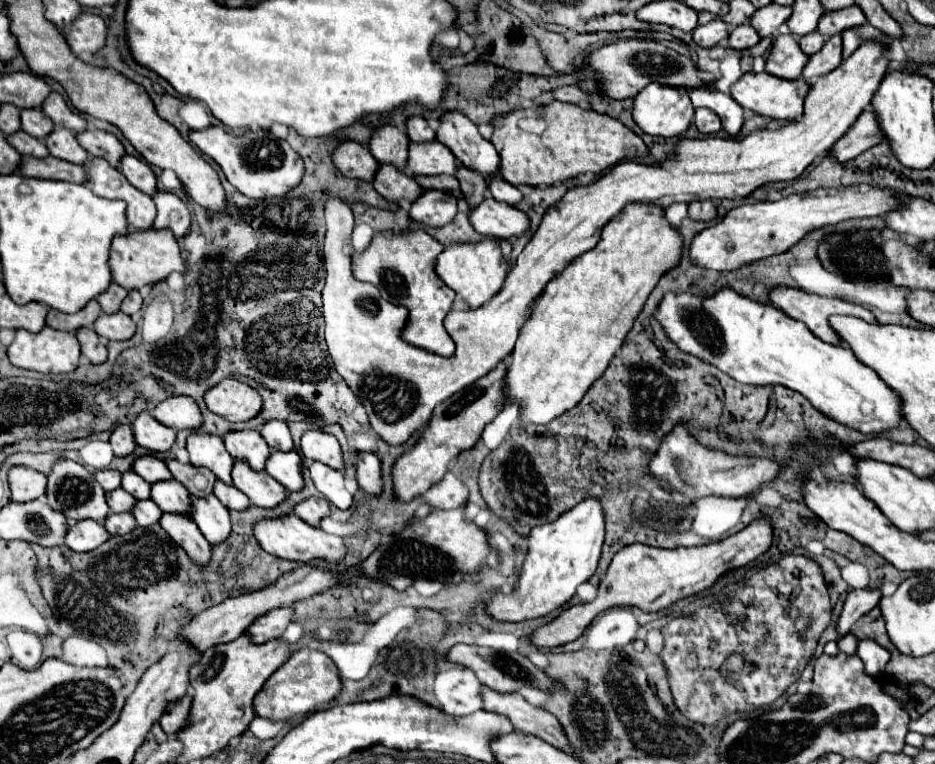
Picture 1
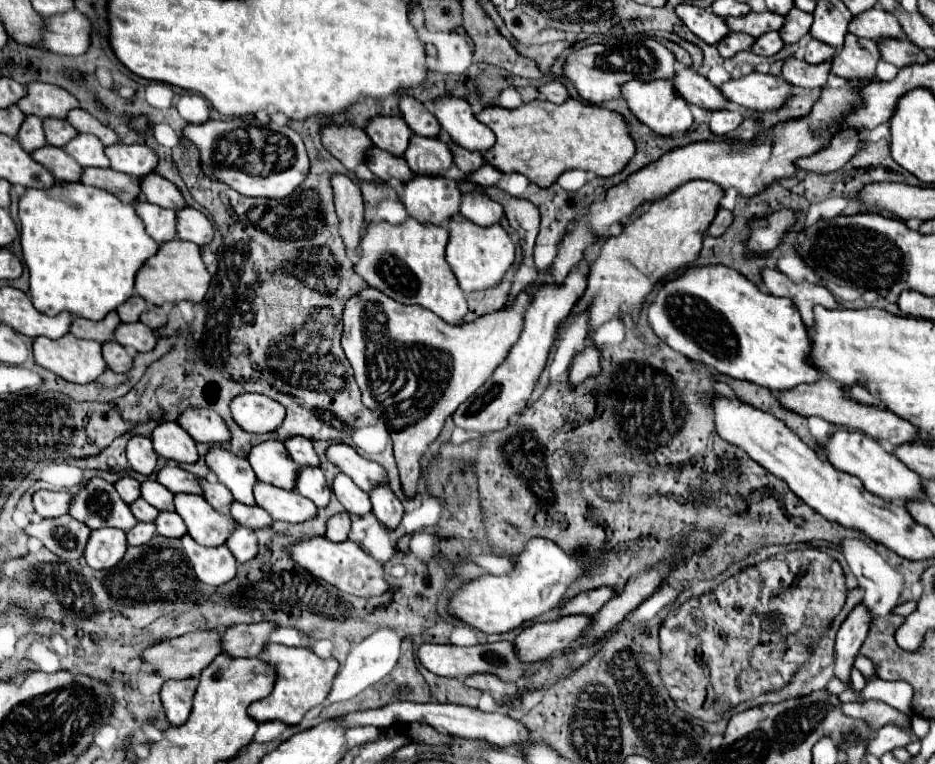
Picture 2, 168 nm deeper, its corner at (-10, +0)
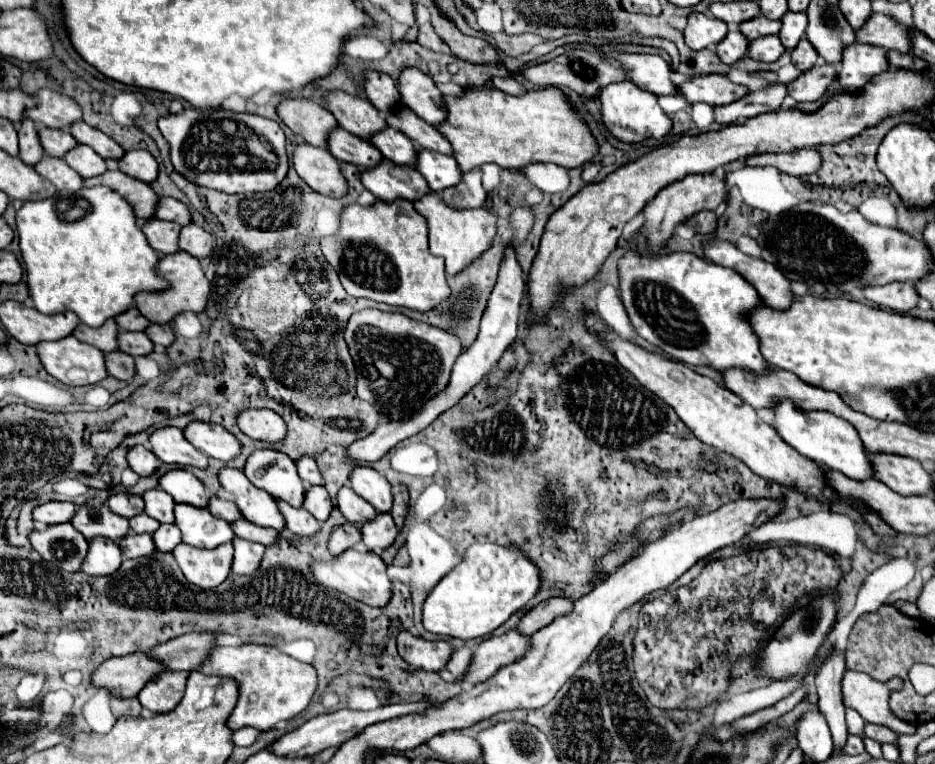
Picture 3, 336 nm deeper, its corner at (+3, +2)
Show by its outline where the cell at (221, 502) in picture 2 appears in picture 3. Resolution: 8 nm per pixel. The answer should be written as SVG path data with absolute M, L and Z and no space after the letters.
M212 497L208 509L214 513L214 517L224 519L224 521L228 521L228 523L232 523L232 521L236 521L236 519L242 517L240 509L238 509L234 503L228 503L228 501L220 499L220 497Z

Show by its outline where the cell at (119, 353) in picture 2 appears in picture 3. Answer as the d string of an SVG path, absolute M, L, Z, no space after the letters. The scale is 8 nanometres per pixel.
M120 351L106 355L106 367L108 367L108 375L122 379L122 381L130 381L136 375L134 359L130 355L120 353Z

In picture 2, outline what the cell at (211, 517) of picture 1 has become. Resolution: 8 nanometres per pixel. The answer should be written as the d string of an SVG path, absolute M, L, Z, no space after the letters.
M237 525L237 531L233 531L233 535L229 537L227 547L239 563L245 563L257 555L257 539L253 531L241 525Z

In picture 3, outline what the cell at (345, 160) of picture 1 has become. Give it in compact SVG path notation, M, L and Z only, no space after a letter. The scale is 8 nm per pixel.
M284 99L276 107L276 113L286 127L314 147L326 147L328 131L338 125L330 111L310 99Z

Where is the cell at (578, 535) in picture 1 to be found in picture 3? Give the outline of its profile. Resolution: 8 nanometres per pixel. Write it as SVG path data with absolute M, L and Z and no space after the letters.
M492 543L470 545L462 561L440 579L424 601L424 629L436 635L476 639L490 635L508 617L520 611L538 591L540 571L518 549Z

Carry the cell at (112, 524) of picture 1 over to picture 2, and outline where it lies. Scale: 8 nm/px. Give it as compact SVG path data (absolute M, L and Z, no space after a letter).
M137 523L133 529L129 529L127 535L127 543L129 545L145 545L155 533L155 525L153 523Z

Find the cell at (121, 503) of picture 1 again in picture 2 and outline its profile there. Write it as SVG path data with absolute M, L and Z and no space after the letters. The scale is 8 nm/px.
M137 499L137 503L131 503L129 509L133 511L137 521L155 521L155 517L159 513L155 507L149 507L149 503L145 503L145 499Z

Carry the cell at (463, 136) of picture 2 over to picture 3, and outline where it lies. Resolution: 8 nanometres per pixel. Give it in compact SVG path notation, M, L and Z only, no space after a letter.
M404 69L396 81L402 103L410 107L418 117L434 127L444 121L442 95L426 73L420 73L420 69Z

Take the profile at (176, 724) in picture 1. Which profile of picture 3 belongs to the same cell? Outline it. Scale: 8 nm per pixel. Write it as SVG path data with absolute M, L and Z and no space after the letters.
M184 671L158 673L152 681L148 681L148 685L144 685L136 699L142 703L142 707L150 709L152 713L168 713L184 697L186 679L188 673Z

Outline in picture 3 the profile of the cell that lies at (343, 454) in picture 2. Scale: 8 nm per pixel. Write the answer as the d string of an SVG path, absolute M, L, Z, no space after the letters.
M358 465L350 477L350 487L362 499L366 499L370 505L374 505L374 509L378 509L380 513L390 513L392 499L394 499L390 483L386 481L384 475L380 475L372 467Z

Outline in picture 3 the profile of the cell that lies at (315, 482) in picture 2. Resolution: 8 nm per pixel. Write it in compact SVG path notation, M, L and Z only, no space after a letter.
M310 487L306 491L304 509L310 511L318 521L326 521L334 509L334 503L324 487Z

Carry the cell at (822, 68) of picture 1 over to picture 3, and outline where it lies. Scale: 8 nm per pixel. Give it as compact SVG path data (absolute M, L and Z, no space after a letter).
M854 43L844 49L844 59L840 65L842 65L842 71L840 71L838 83L850 91L858 91L872 77L888 71L886 49Z

